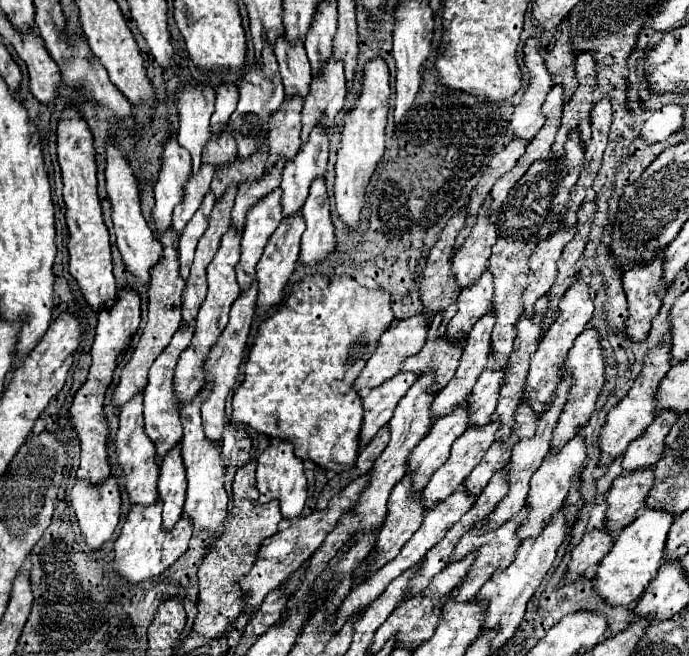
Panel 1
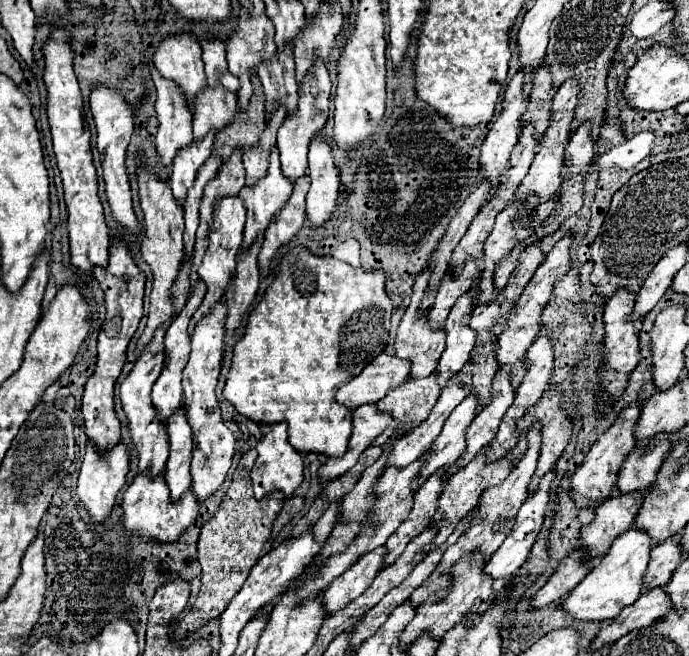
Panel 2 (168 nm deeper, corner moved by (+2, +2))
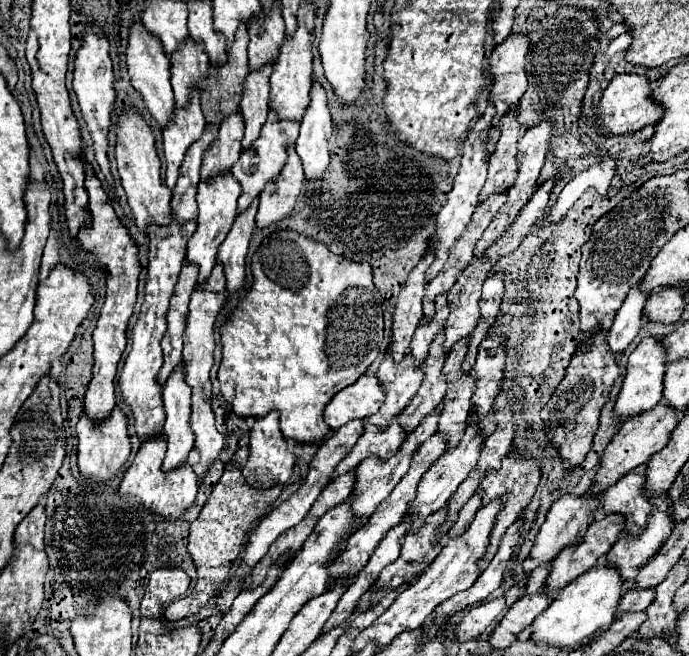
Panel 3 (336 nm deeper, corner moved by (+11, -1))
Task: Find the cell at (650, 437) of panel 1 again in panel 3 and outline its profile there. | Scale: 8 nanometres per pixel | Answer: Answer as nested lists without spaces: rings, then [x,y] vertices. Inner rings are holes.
[[[646,463],[628,471],[602,495],[602,509],[606,513],[622,513],[626,517],[626,531],[636,535],[648,523],[652,503],[646,497]]]

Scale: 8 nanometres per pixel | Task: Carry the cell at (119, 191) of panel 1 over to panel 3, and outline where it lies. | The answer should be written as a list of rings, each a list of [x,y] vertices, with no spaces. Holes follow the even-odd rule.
[[[88,27],[84,31],[84,43],[76,55],[76,63],[74,63],[74,93],[78,97],[80,109],[82,109],[82,117],[88,125],[88,131],[92,135],[94,141],[94,155],[96,161],[110,185],[110,189],[114,191],[114,179],[110,173],[110,161],[108,161],[108,129],[112,125],[112,109],[116,103],[116,89],[114,89],[114,73],[112,73],[112,59],[108,55],[108,39],[104,37],[104,33],[96,27]]]

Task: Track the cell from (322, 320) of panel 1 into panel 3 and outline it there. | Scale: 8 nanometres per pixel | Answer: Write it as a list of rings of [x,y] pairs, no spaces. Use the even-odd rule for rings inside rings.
[[[278,231],[276,237],[274,235],[266,237],[262,241],[262,245],[258,247],[258,251],[254,253],[252,275],[254,275],[254,285],[252,285],[250,293],[232,311],[230,321],[226,325],[222,325],[222,329],[220,329],[220,341],[222,341],[222,363],[218,369],[220,393],[232,405],[236,415],[240,415],[240,417],[264,417],[268,411],[276,409],[280,413],[280,431],[282,431],[284,439],[292,439],[296,443],[320,443],[330,435],[330,429],[324,423],[324,415],[322,415],[324,407],[328,405],[328,401],[338,391],[352,385],[360,375],[364,375],[380,351],[382,331],[384,331],[382,301],[380,301],[378,289],[372,283],[372,269],[368,263],[354,263],[354,261],[348,261],[344,257],[338,257],[338,255],[330,253],[330,249],[326,245],[316,243],[316,241],[304,237],[296,231]]]

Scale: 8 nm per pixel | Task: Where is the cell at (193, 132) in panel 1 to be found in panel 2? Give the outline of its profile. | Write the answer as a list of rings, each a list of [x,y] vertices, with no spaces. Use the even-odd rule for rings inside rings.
[[[177,32],[165,36],[155,48],[153,62],[163,78],[177,82],[185,90],[191,108],[195,94],[207,86],[201,60],[201,46],[197,38],[191,32]]]

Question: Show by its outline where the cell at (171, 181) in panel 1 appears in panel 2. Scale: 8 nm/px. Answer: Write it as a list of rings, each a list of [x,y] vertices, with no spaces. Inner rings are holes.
[[[149,62],[149,68],[151,68],[151,80],[157,88],[155,114],[159,120],[159,130],[157,130],[155,144],[157,144],[161,164],[171,166],[177,150],[181,150],[181,146],[187,146],[193,140],[191,112],[185,94],[177,86],[177,82],[161,78],[153,62]]]

